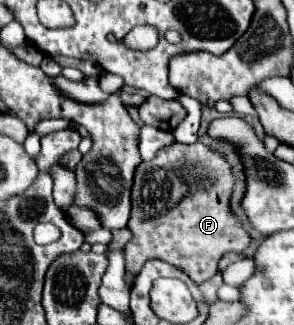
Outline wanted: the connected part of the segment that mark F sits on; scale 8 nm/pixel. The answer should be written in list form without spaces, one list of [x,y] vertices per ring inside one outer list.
[[[201,141],[193,143],[193,145],[181,145],[181,143],[173,143],[165,149],[159,151],[159,155],[149,161],[149,163],[141,163],[135,171],[135,183],[133,183],[133,191],[131,191],[131,201],[133,201],[133,211],[131,211],[131,219],[129,219],[129,229],[133,231],[133,239],[125,245],[125,261],[127,261],[127,271],[131,273],[139,273],[143,263],[149,261],[149,259],[167,259],[167,263],[173,263],[175,267],[183,269],[195,283],[203,283],[207,279],[211,279],[215,273],[217,273],[217,263],[219,259],[229,253],[229,251],[245,251],[251,243],[251,235],[243,229],[241,221],[231,213],[231,193],[233,193],[233,187],[235,187],[235,175],[231,171],[231,165],[225,161],[225,157],[217,151],[213,151],[211,147],[203,145]]]

